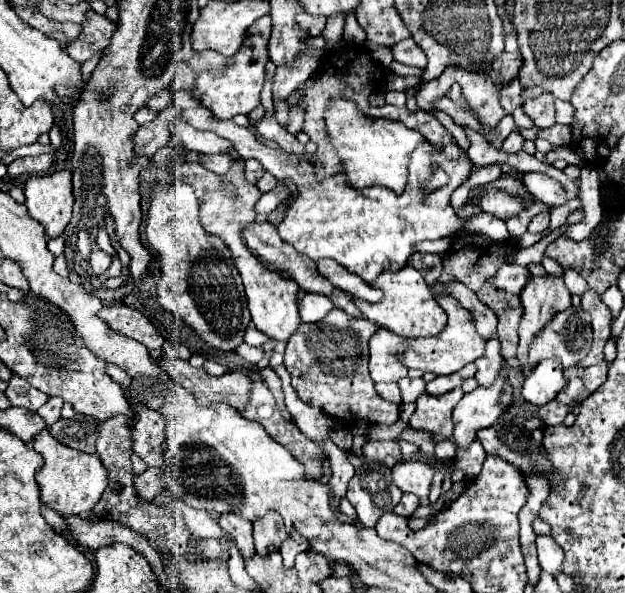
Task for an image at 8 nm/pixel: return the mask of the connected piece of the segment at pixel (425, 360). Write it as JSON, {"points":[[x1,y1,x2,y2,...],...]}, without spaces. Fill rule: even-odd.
{"points":[[434,295,434,297,438,301,438,305,446,311,448,323,438,337,410,339,402,363,406,363,406,367,412,367,412,369,430,371,434,375,452,375,452,373,460,371,464,365,474,363,478,357,482,357,486,341,482,341,482,335,478,335,478,331,474,327,474,317,470,315,470,311,458,307,458,303,446,295]]}

